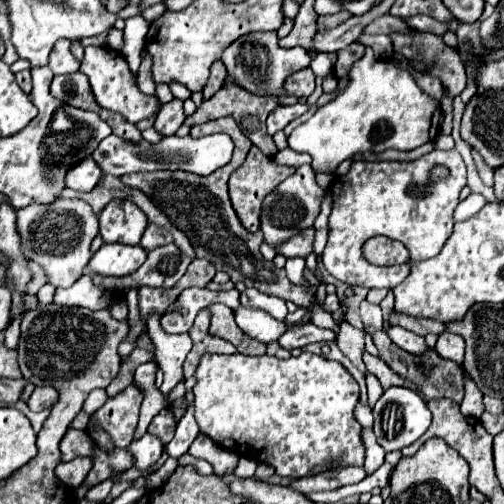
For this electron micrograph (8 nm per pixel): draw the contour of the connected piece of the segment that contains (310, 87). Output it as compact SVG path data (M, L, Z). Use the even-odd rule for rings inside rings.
M312 68L298 70L294 76L286 78L284 86L286 86L288 94L292 94L296 98L302 98L302 96L308 98L314 92L314 72L312 72Z

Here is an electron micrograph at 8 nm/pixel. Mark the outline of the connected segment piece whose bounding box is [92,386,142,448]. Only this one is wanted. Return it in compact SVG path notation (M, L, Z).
M128 386L124 392L110 398L98 412L94 412L92 420L110 434L118 448L126 448L132 442L138 424L140 404L142 404L140 390Z

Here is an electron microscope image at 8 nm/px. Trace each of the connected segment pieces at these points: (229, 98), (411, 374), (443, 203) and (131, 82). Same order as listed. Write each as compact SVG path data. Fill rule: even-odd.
M224 86L218 94L214 94L214 98L204 100L204 104L186 118L186 124L204 124L222 116L232 116L252 144L266 156L274 156L278 152L272 136L264 132L264 98L246 94L246 90L238 90L238 86Z
M366 328L366 332L372 336L376 348L380 350L380 358L396 372L400 374L402 378L408 378L412 380L416 386L420 386L422 394L426 400L432 400L432 398L452 398L454 402L462 402L464 398L464 386L462 386L462 380L464 380L464 372L462 368L456 364L456 362L450 362L450 360L444 360L444 358L438 358L436 350L428 350L422 360L420 358L414 358L412 354L406 354L402 348L396 348L388 334L384 330L374 330L374 328Z
M432 150L430 154L420 156L418 160L412 162L352 162L350 170L346 176L334 178L334 182L330 184L330 192L332 192L332 214L328 218L328 242L326 248L322 252L324 258L324 268L338 280L350 284L350 286L364 286L364 288L394 288L398 286L406 276L408 276L408 264L402 266L374 266L370 264L364 254L362 254L362 246L366 244L366 240L370 240L372 236L388 236L390 240L400 240L408 252L412 260L428 260L434 258L444 242L450 238L452 234L452 226L454 226L454 210L460 202L460 190L466 186L466 166L462 162L462 156L456 150ZM434 166L446 166L448 168L448 176L440 178L440 180L432 180L432 170Z
M86 46L80 72L88 76L92 92L96 96L96 102L102 108L112 110L112 112L120 112L132 124L156 114L158 98L156 96L146 96L146 94L140 92L130 68L128 68L128 62L124 60L124 56L120 52L116 52L116 50L108 48L108 46Z

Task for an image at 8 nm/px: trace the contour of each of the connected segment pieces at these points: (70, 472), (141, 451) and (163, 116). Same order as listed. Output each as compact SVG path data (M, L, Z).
M78 457L70 462L61 462L56 466L56 476L66 484L66 486L70 486L70 488L78 488L82 482L84 482L84 478L86 478L86 474L90 472L90 468L92 468L92 460L88 457Z
M144 434L140 440L134 440L128 450L134 456L134 468L138 470L148 470L152 464L158 462L158 458L162 456L162 442L160 438L156 438L154 434Z
M176 98L168 104L164 104L164 108L158 112L154 128L158 130L158 134L162 136L172 136L176 134L176 130L182 126L184 122L184 112L182 112L182 102L178 102Z

